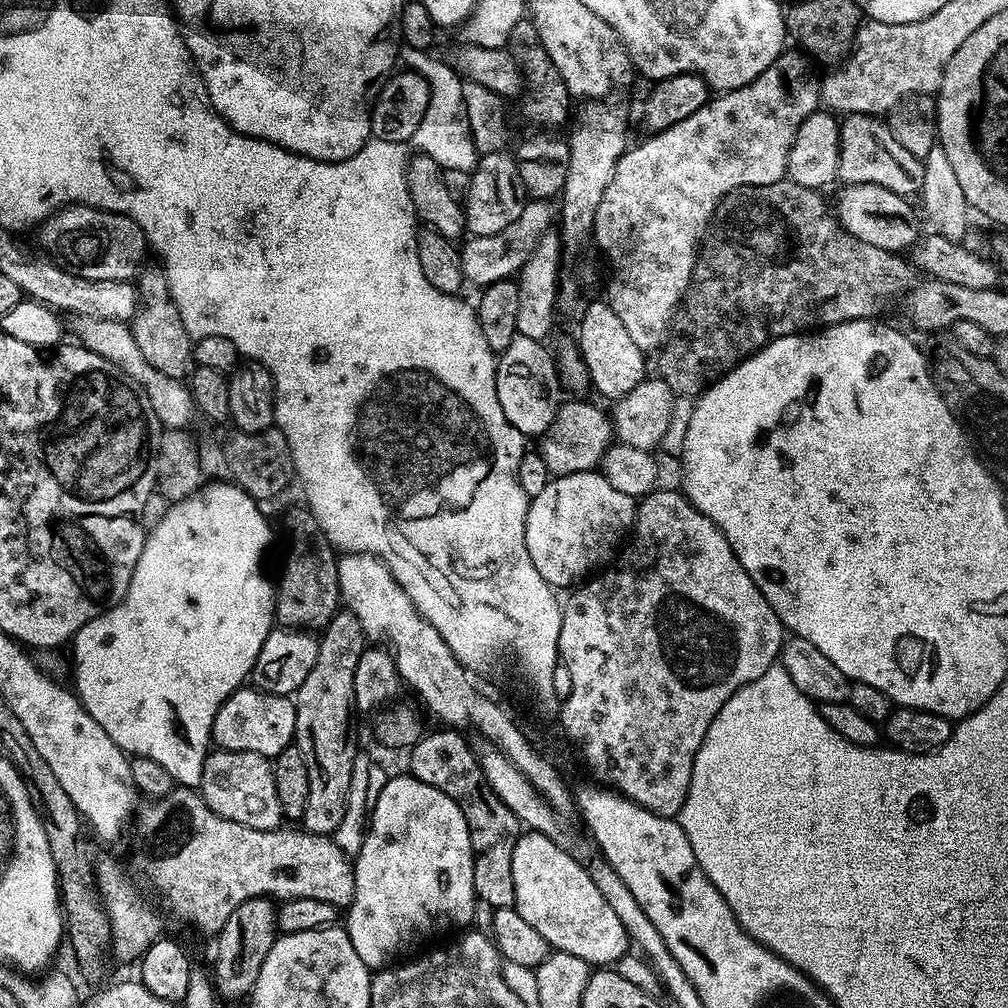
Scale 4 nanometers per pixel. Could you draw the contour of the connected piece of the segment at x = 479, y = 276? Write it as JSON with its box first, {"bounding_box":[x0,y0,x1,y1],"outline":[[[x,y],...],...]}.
{"bounding_box":[460,199,553,286],"outline":[[[529,199],[524,205],[522,214],[518,214],[518,218],[514,218],[514,222],[506,226],[506,230],[498,234],[472,236],[465,239],[460,248],[460,268],[464,272],[465,281],[469,285],[487,286],[499,280],[515,277],[535,252],[538,242],[549,235],[551,228],[548,227],[551,224],[553,227],[553,205],[547,200]]]}

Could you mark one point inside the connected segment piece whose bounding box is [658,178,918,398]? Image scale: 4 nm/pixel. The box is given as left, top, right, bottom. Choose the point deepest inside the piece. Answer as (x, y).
(776, 262)

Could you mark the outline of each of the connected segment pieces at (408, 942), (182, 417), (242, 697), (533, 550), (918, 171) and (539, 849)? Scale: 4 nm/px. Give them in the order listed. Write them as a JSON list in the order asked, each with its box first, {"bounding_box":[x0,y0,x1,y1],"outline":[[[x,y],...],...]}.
[{"bounding_box":[346,774,477,970],"outline":[[[411,774],[386,781],[380,793],[375,793],[362,850],[354,858],[354,898],[346,909],[346,931],[354,950],[358,950],[358,958],[370,970],[383,970],[395,961],[395,956],[446,931],[448,924],[471,925],[477,903],[470,830],[462,810],[442,790]]]},{"bounding_box":[72,316,198,429],"outline":[[[77,316],[72,322],[72,328],[76,331],[77,336],[75,339],[83,347],[106,358],[114,366],[121,368],[130,378],[134,378],[134,382],[138,382],[138,386],[147,394],[148,400],[152,403],[152,409],[158,422],[165,429],[187,429],[188,423],[195,417],[197,418],[198,411],[192,397],[191,387],[184,380],[175,380],[162,374],[162,370],[154,370],[154,366],[150,366],[150,362],[146,362],[146,358],[142,358],[142,350],[138,350],[138,342],[134,342],[132,329],[125,321]]]},{"bounding_box":[211,686,296,758],"outline":[[[241,686],[226,698],[212,723],[211,743],[226,752],[249,752],[274,758],[296,738],[296,701],[292,696],[275,696]]]},{"bounding_box":[526,470,637,589],"outline":[[[596,470],[557,476],[549,480],[546,490],[531,497],[528,505],[526,550],[530,554],[530,562],[534,562],[534,570],[538,570],[538,574],[542,574],[542,578],[546,578],[546,582],[552,585],[553,589],[571,589],[579,585],[585,577],[607,565],[617,555],[621,547],[620,539],[627,537],[636,523],[637,507],[637,501],[630,494],[622,494],[622,490],[610,486],[607,478]]]},{"bounding_box":[837,112,924,198],"outline":[[[857,112],[845,115],[840,120],[840,153],[838,154],[837,177],[841,185],[873,184],[886,186],[894,194],[912,198],[923,186],[924,162],[914,158],[910,150],[894,138],[887,123],[875,116],[863,116]]]},{"bounding_box":[512,831,630,966],"outline":[[[525,831],[516,837],[514,846],[514,858],[512,859],[514,870],[514,907],[542,938],[546,938],[549,949],[566,954],[574,954],[582,958],[589,966],[612,966],[629,951],[630,941],[622,922],[618,922],[618,914],[610,910],[606,898],[598,894],[598,886],[590,882],[590,874],[580,862],[566,850],[562,850],[550,838],[546,838],[541,832]]]}]

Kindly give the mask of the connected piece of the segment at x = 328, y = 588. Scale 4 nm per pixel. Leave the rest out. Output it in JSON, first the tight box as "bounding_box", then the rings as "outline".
{"bounding_box":[275,507,342,630],"outline":[[[307,507],[290,509],[284,524],[292,535],[292,545],[288,548],[288,561],[280,572],[280,580],[278,576],[275,623],[281,628],[322,630],[342,604],[336,565],[337,549],[332,547],[322,526]]]}

